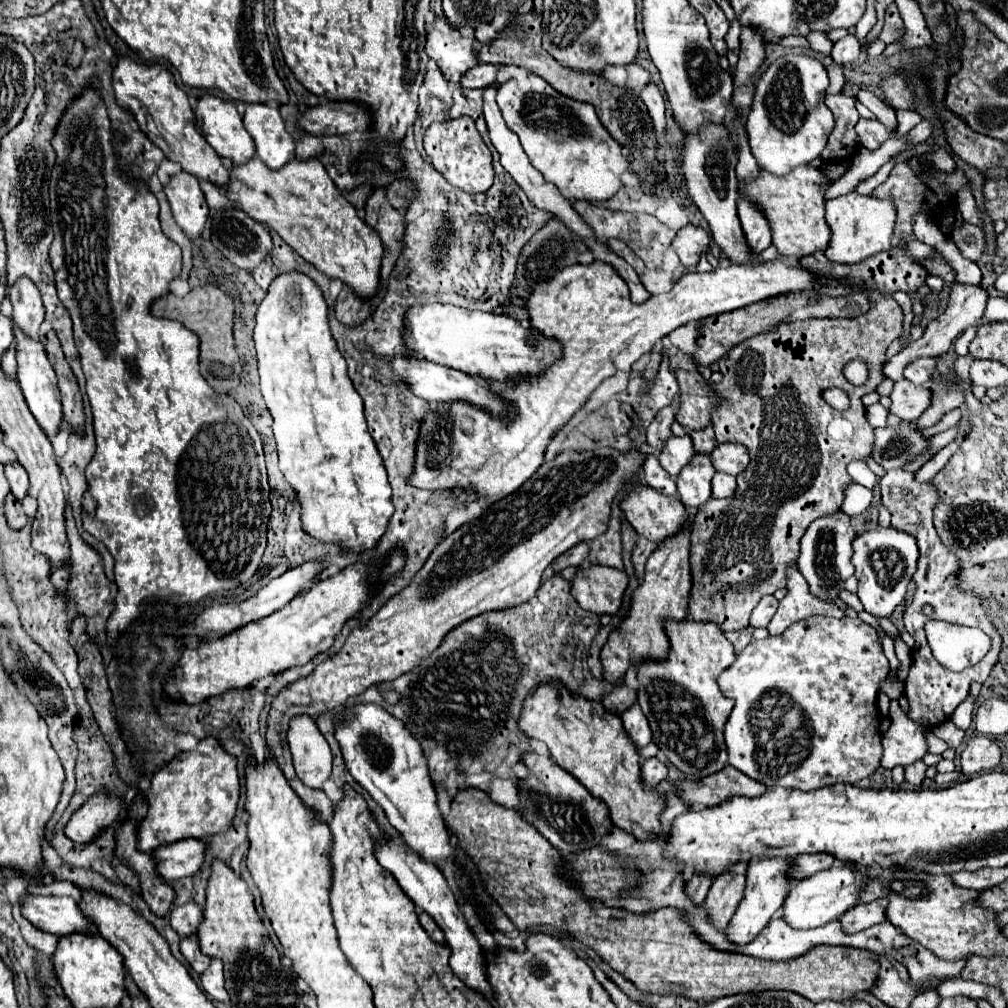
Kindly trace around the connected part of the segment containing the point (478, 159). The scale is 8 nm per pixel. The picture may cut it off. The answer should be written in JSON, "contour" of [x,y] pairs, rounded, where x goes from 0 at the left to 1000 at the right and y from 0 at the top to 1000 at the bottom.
{"contour":[[[453,116],[447,120],[430,122],[420,136],[422,152],[428,164],[451,186],[463,191],[479,191],[489,184],[489,164],[487,164],[487,150],[481,144],[479,136],[471,128],[471,120],[467,116]]]}

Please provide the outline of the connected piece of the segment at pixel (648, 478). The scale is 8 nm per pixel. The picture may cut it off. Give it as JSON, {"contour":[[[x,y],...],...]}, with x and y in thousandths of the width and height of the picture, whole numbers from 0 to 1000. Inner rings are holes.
{"contour":[[[644,449],[644,457],[640,457],[638,469],[640,469],[640,479],[646,485],[650,485],[662,493],[670,491],[670,477],[664,473],[664,469],[660,469],[660,465],[656,465],[650,449]]]}

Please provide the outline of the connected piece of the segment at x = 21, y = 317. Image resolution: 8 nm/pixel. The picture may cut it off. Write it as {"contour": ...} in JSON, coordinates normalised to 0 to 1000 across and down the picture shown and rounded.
{"contour":[[[21,275],[15,279],[13,285],[9,285],[9,297],[13,301],[13,318],[17,324],[31,336],[41,338],[39,324],[43,320],[45,305],[41,301],[41,293],[33,279]]]}

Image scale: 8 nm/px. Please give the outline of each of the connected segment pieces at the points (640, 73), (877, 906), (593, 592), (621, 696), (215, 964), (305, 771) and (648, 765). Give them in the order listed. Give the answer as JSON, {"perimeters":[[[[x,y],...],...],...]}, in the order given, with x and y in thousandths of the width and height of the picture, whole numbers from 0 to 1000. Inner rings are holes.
{"perimeters":[[[[624,63],[622,64],[622,87],[628,91],[634,91],[638,86],[642,86],[646,82],[644,73],[640,68],[636,68],[632,63]]],[[[868,892],[864,896],[854,896],[848,902],[842,902],[842,906],[836,906],[832,914],[840,926],[850,926],[850,924],[856,924],[864,918],[878,914],[880,898],[882,898],[880,892]]],[[[586,561],[576,563],[566,580],[568,592],[572,592],[572,598],[578,604],[584,604],[592,610],[610,610],[616,604],[624,572],[620,566],[608,563]]],[[[620,678],[612,680],[612,682],[598,693],[600,703],[606,705],[608,709],[616,709],[616,707],[622,705],[628,697],[630,697],[630,684],[622,682]]],[[[211,951],[207,961],[199,967],[199,975],[201,975],[201,981],[205,983],[205,987],[209,987],[213,993],[227,993],[227,985],[223,981],[223,975],[221,975],[221,957],[219,953]]],[[[293,711],[287,719],[285,735],[291,749],[291,759],[295,771],[303,775],[305,781],[318,783],[320,775],[328,769],[328,743],[322,731],[316,727],[311,711]]],[[[652,751],[638,755],[636,763],[638,763],[638,775],[642,781],[652,781],[662,771],[662,759]]]]}

